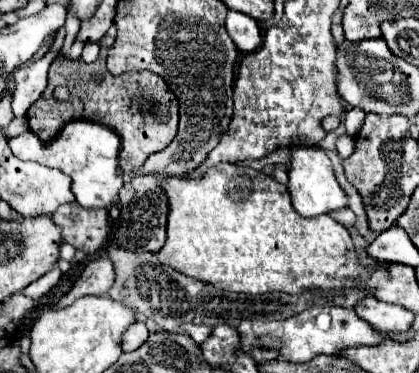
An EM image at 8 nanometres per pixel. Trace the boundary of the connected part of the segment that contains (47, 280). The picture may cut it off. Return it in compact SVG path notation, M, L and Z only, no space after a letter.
M54 266L54 268L52 268L50 272L46 272L42 278L38 278L38 280L32 282L28 288L24 288L24 294L34 296L34 298L40 298L40 296L44 296L46 292L50 292L50 290L58 284L60 276L62 276L62 272L58 270L58 266Z

